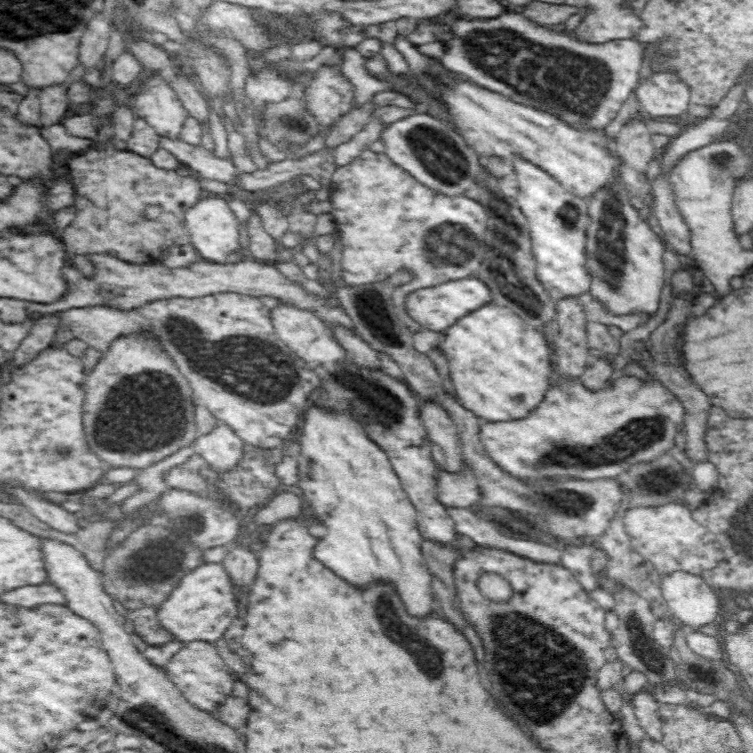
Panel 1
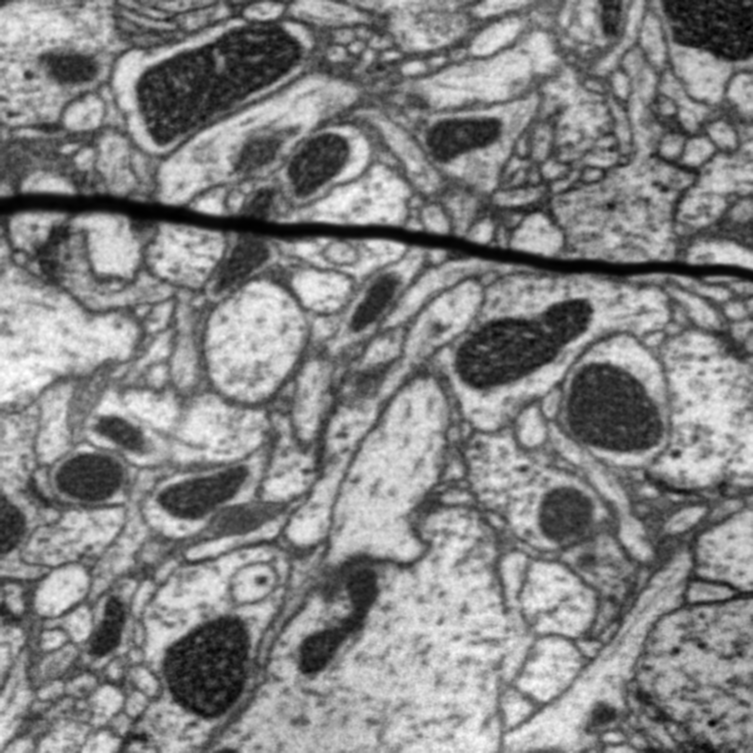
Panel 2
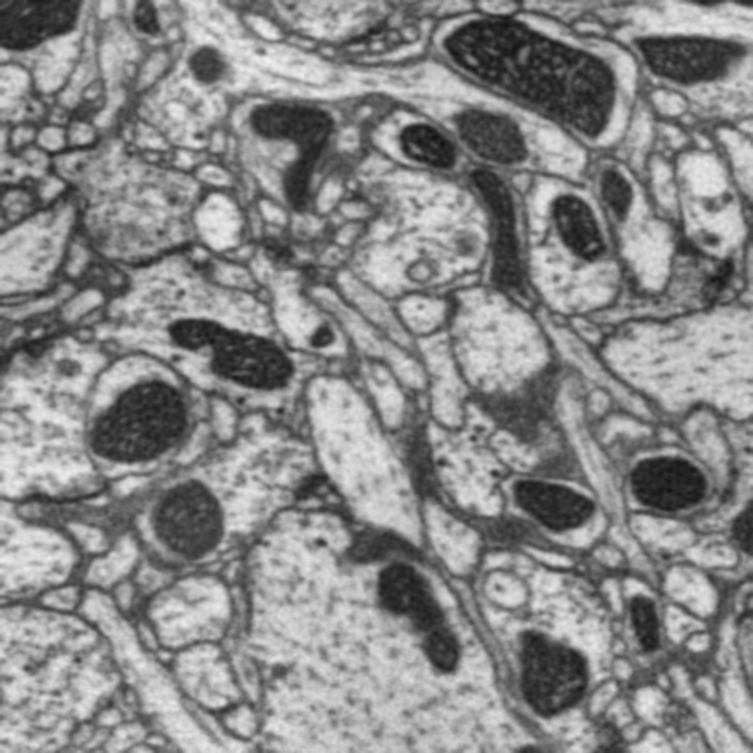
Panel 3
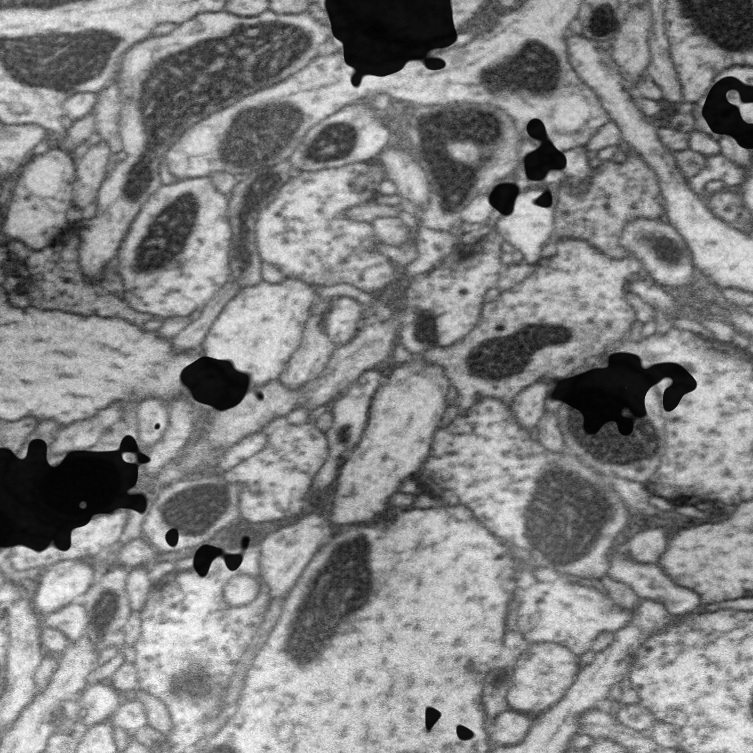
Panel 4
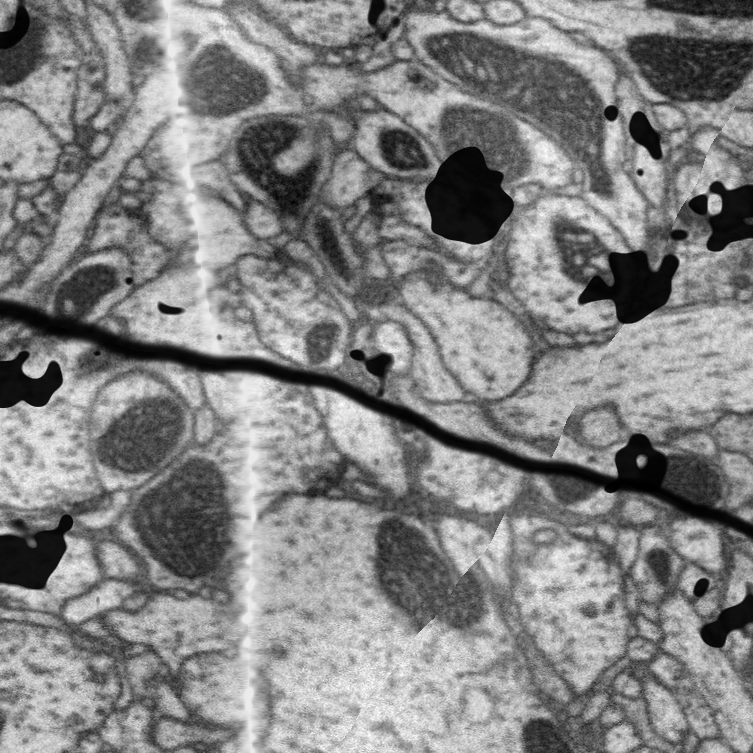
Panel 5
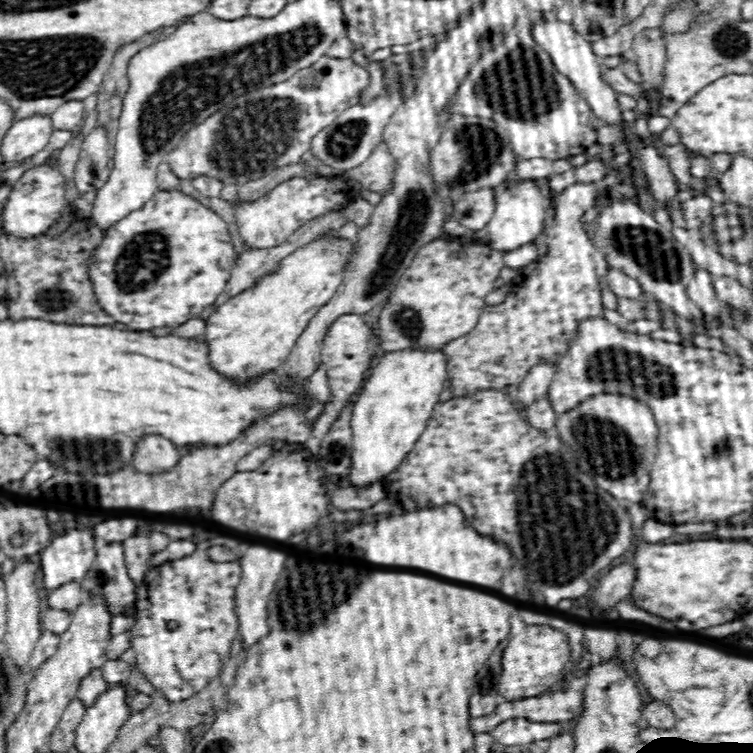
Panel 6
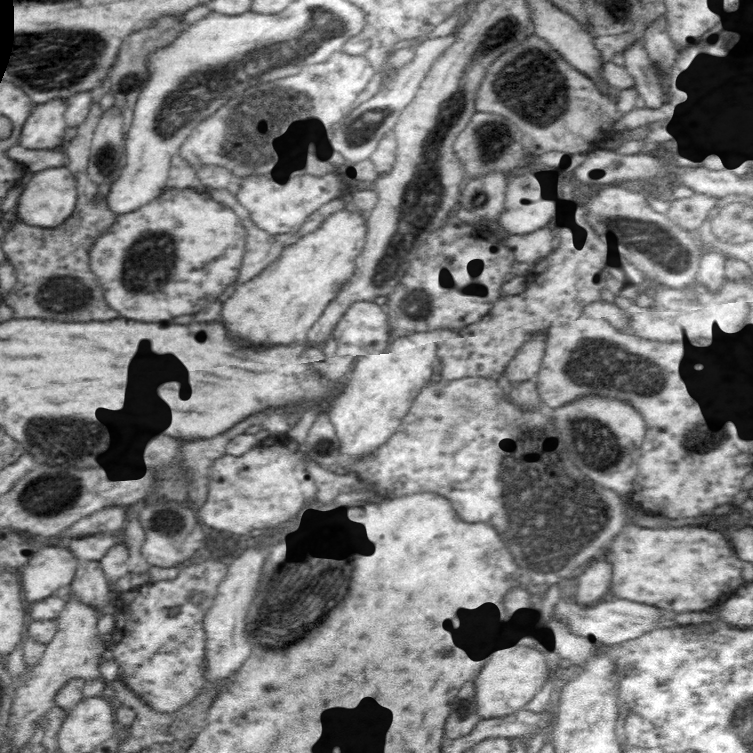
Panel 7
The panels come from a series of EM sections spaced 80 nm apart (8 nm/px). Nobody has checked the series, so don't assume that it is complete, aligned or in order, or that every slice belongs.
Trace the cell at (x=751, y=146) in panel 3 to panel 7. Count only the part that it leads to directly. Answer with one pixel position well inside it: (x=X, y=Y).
(x=43, y=130)

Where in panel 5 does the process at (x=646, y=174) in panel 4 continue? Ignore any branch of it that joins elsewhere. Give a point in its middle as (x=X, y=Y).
(x=113, y=228)

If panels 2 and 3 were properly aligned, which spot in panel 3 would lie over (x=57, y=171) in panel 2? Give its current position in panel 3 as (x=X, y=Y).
(x=693, y=149)

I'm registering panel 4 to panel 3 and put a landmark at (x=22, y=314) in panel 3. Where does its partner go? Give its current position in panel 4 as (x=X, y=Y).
(x=730, y=314)

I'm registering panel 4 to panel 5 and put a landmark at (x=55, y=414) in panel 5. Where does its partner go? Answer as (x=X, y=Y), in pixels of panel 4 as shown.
(x=696, y=412)

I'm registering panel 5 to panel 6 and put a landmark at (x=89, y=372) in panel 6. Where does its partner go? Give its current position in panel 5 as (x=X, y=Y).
(x=664, y=356)

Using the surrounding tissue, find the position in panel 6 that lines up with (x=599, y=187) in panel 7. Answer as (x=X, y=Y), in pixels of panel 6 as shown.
(x=585, y=193)

